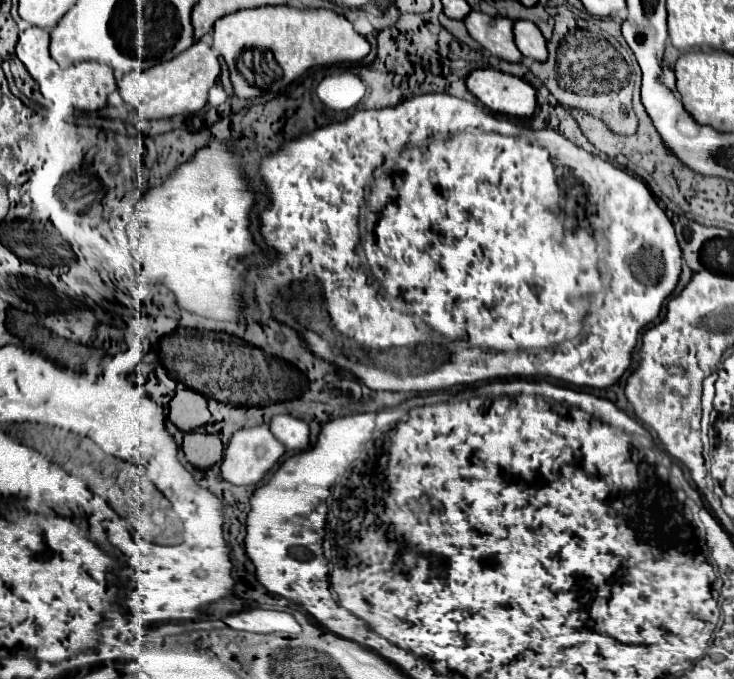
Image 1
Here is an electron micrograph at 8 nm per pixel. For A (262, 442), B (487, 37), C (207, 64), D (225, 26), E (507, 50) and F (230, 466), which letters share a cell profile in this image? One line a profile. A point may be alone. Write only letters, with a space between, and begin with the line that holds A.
A F
B E
C
D

